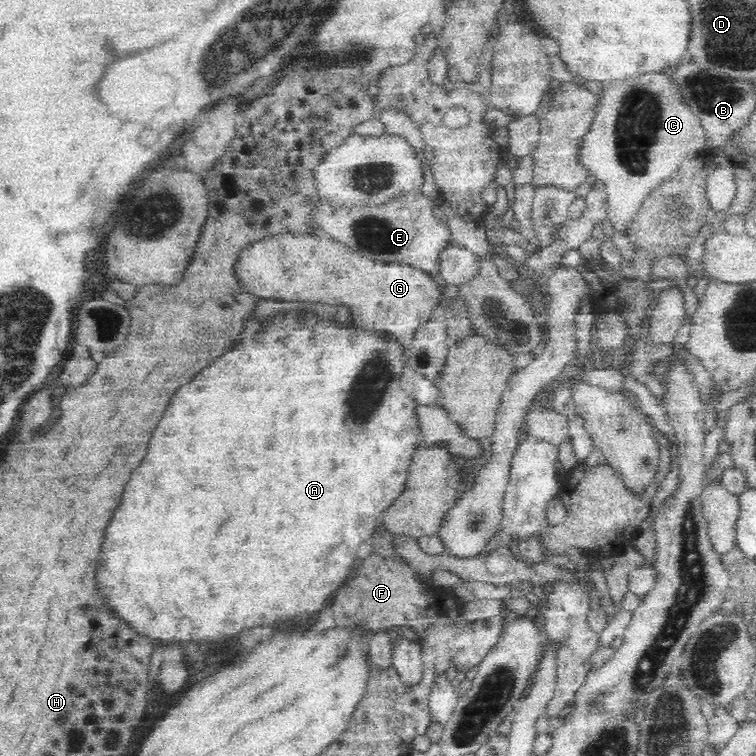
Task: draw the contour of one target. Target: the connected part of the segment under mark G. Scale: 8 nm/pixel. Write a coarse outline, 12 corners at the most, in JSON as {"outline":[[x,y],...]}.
{"outline":[[323,231],[274,234],[236,262],[258,299],[348,307],[409,350],[442,288]]}

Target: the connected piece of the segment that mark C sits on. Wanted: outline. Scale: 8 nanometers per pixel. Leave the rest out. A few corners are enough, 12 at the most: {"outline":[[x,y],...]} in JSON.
{"outline":[[656,71],[605,84],[578,154],[625,234],[705,150]]}

